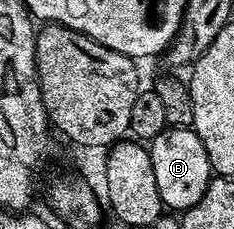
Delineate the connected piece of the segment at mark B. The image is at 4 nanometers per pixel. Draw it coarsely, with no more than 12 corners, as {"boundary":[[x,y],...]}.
{"boundary":[[170,126],[148,142],[167,211],[204,196],[212,171],[193,128]]}

